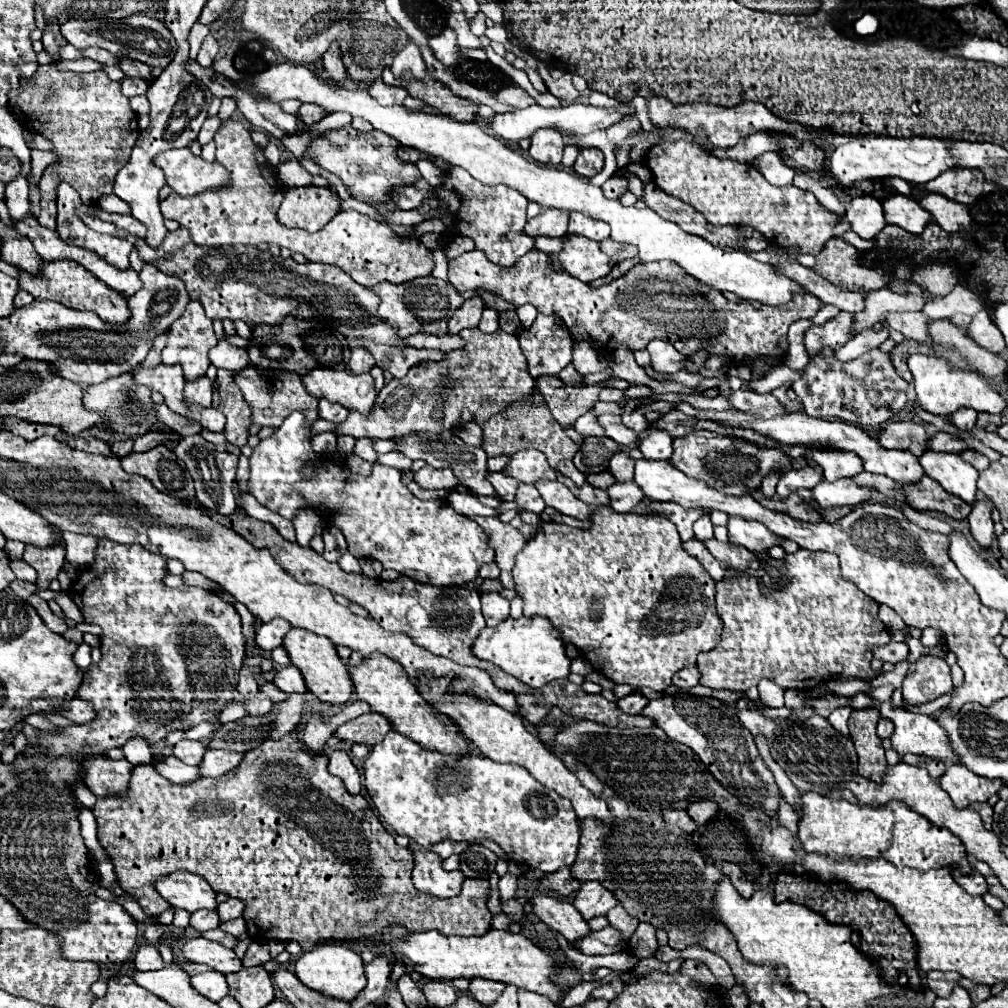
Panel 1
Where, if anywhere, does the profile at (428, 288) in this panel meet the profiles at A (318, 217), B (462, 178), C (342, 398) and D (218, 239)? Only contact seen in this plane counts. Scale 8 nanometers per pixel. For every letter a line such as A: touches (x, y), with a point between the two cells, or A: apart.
A: apart
B: apart
C: apart
D: touches (401, 283)

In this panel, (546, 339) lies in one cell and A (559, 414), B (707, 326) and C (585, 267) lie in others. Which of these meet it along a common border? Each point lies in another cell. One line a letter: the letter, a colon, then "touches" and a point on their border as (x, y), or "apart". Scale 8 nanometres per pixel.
A: touches (547, 374)
B: touches (562, 323)
C: apart

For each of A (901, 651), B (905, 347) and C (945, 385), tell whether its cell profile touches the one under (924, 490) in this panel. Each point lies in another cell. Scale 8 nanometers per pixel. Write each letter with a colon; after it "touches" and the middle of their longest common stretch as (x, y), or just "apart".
A: apart
B: apart
C: apart

